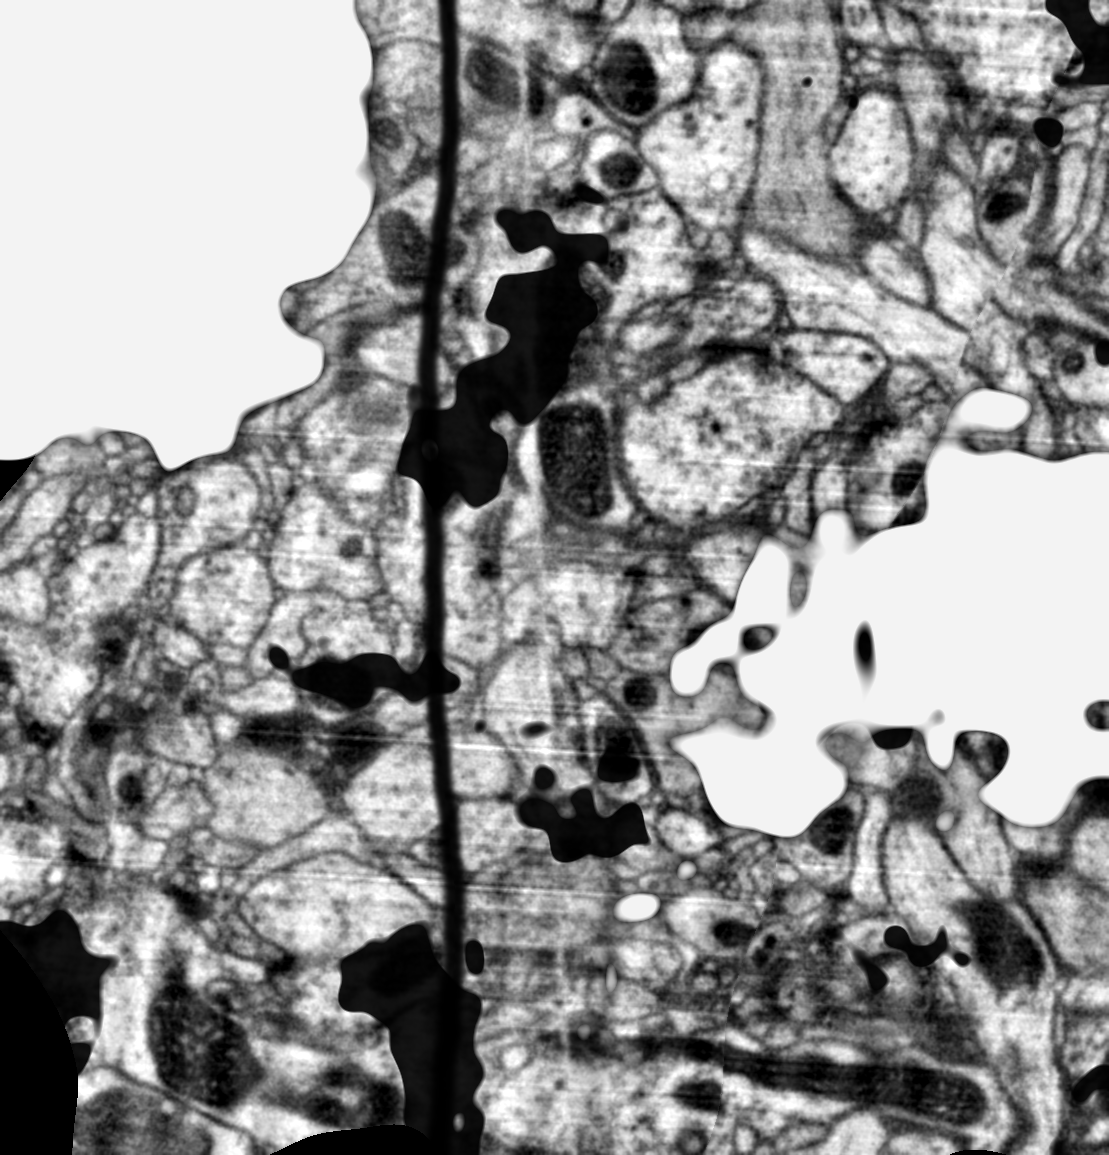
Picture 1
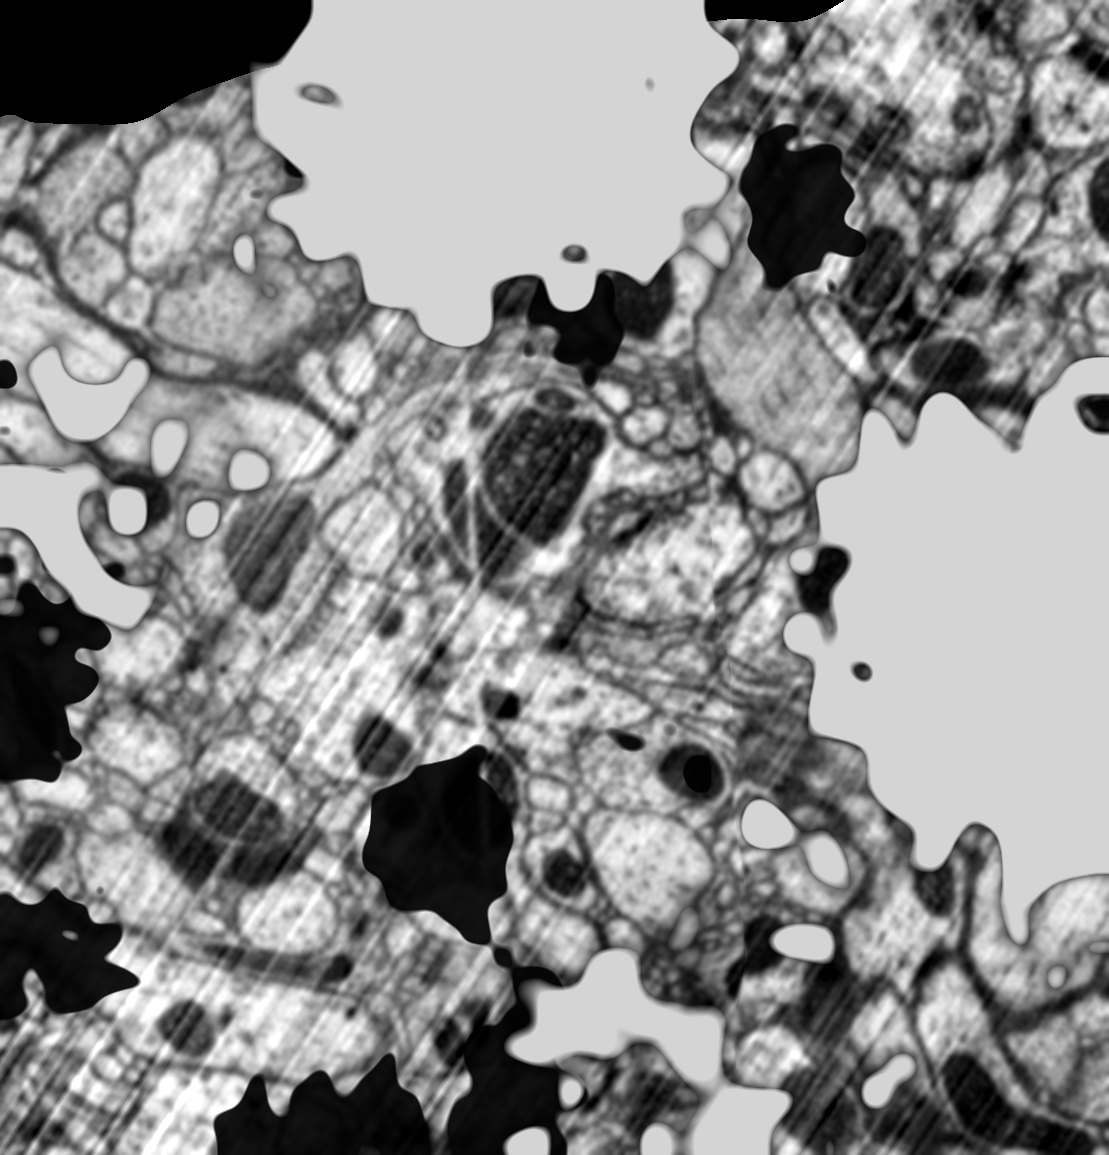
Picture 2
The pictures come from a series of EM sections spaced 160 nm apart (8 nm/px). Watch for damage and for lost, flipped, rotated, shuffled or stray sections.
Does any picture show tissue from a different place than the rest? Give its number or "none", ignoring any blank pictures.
none

